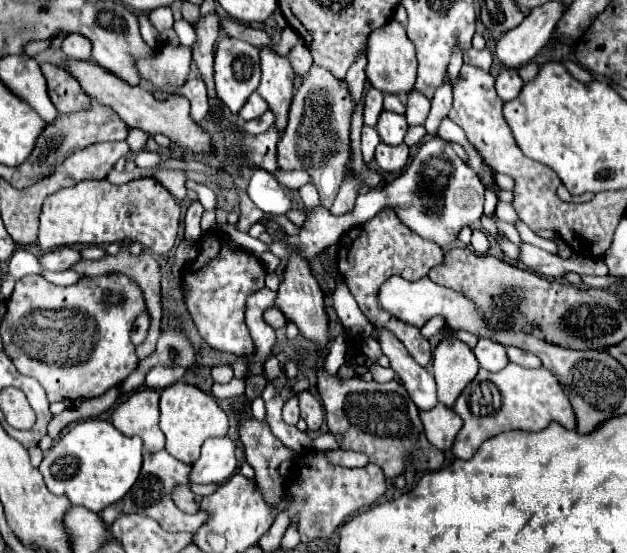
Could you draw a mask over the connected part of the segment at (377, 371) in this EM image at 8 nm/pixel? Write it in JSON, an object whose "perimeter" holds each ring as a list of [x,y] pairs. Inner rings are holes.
{"perimeter":[[[372,364],[370,371],[373,374],[374,381],[378,383],[386,383],[394,379],[395,372],[391,368],[384,368],[378,364]]]}

